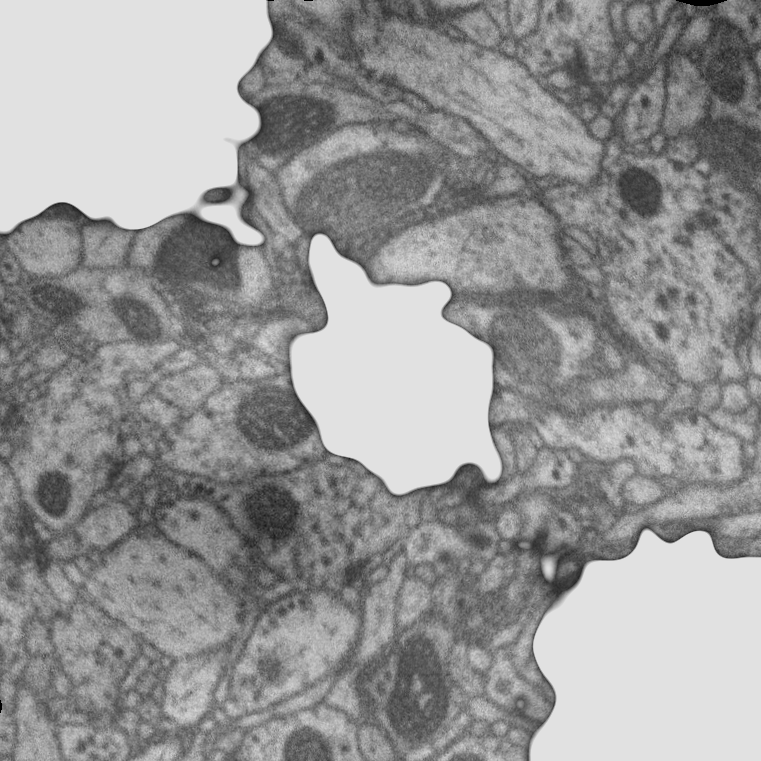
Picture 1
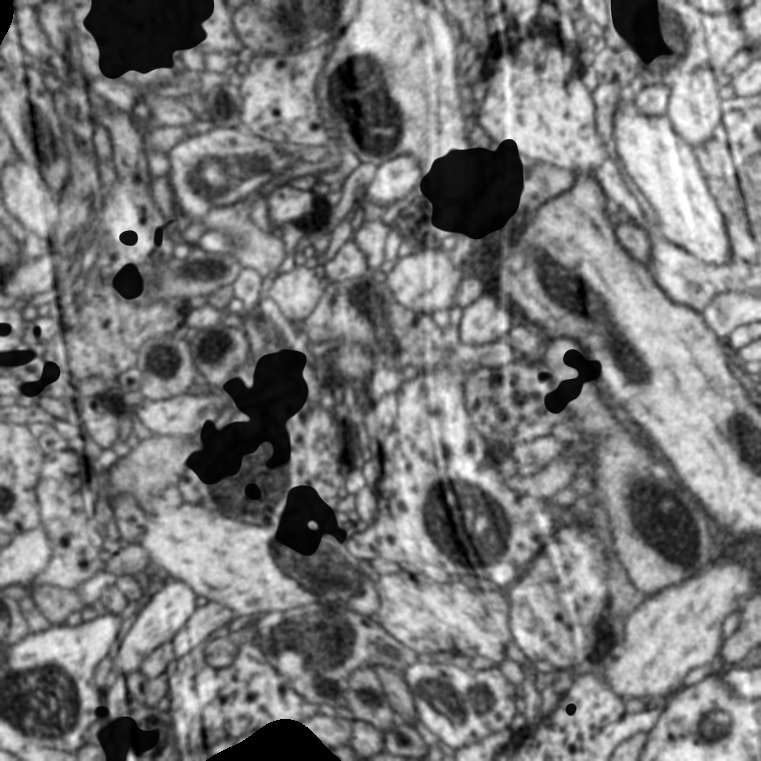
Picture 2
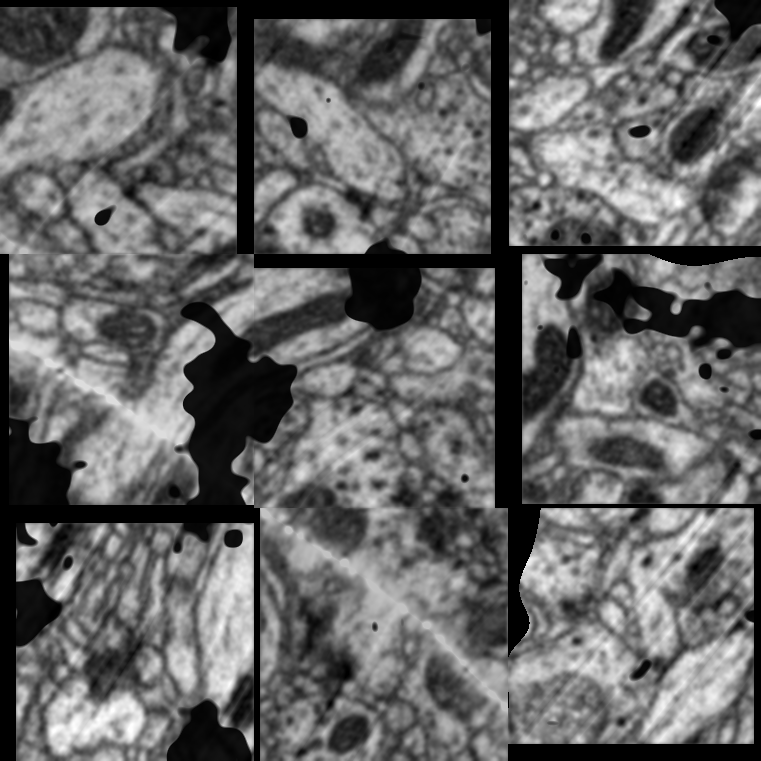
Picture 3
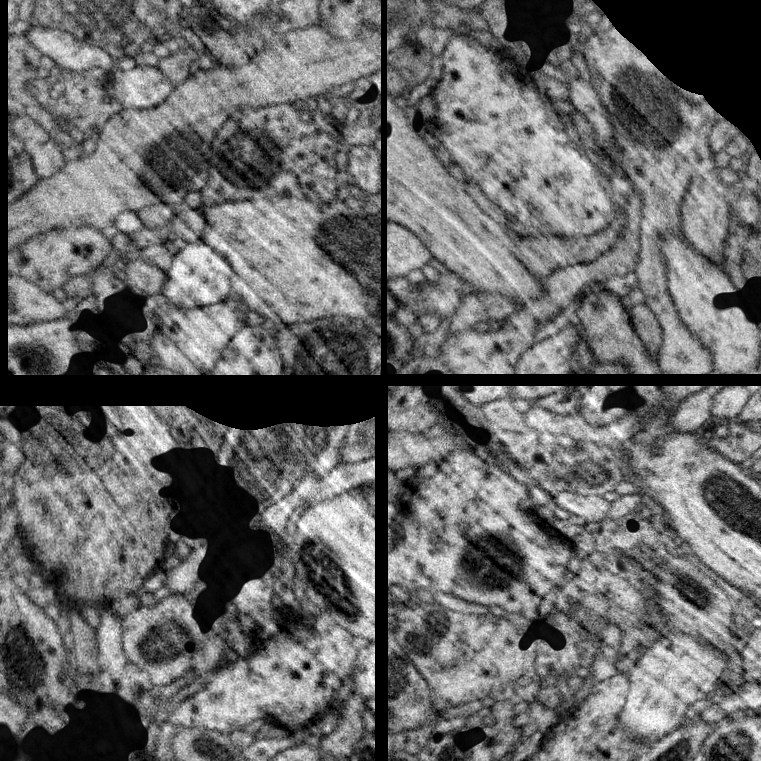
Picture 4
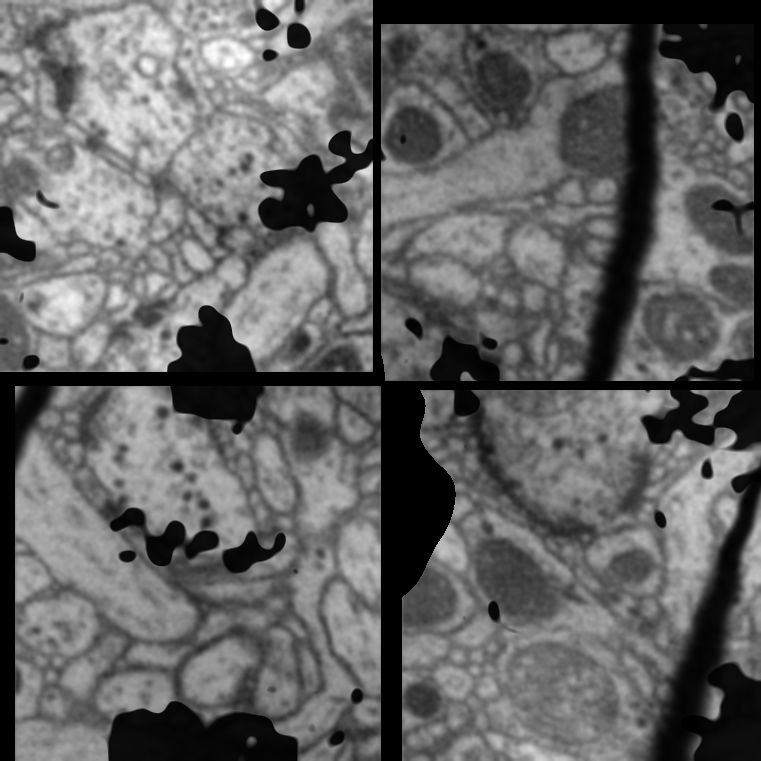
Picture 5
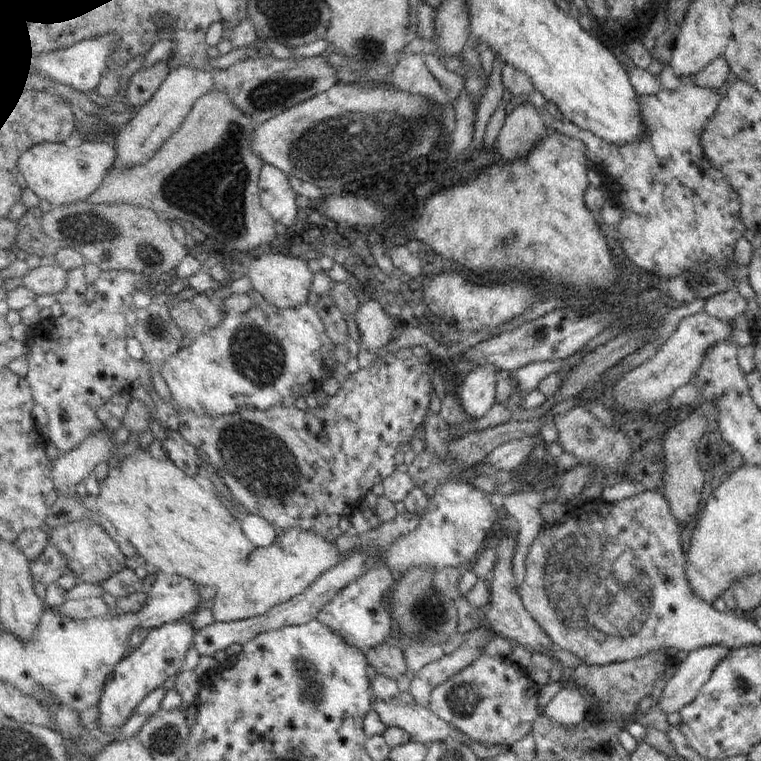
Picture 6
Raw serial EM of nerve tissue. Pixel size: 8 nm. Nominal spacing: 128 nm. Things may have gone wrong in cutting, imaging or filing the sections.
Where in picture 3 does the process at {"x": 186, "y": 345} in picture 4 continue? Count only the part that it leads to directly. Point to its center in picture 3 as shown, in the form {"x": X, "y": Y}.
{"x": 36, "y": 191}

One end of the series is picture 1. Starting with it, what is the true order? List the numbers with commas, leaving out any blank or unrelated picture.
1, 6, 3, 2, 4, 5

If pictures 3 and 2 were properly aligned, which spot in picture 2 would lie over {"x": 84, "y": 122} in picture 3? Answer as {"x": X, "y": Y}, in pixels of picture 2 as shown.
{"x": 194, "y": 554}

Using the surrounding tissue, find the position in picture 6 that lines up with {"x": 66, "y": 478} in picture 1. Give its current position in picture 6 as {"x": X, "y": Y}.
{"x": 80, "y": 387}

